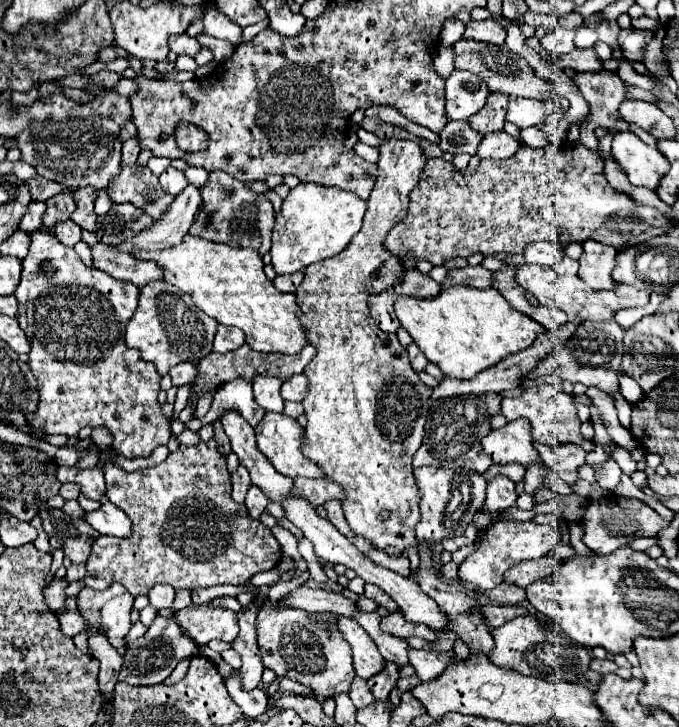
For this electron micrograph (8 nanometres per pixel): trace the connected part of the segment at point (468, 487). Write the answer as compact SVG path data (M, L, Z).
M436 465L414 467L414 479L420 493L420 523L416 525L416 537L422 543L462 535L486 497L484 475L468 471L468 467L466 469L444 469Z

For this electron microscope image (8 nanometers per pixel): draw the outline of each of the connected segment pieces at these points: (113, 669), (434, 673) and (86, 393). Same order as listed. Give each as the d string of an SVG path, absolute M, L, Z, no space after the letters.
M88 627L88 643L92 655L100 661L98 683L100 683L100 691L106 693L106 701L108 701L112 697L114 685L118 683L122 655L108 643L108 639L104 639L104 635L100 635L100 631L92 631L92 627Z
M414 647L408 649L408 657L410 657L410 665L416 669L416 673L422 681L430 681L430 679L438 677L450 663L448 655L434 655L428 651L414 649Z
M34 231L30 253L22 259L22 279L14 295L20 305L18 323L30 341L28 367L38 381L38 407L32 415L26 415L32 429L76 437L84 427L106 427L114 437L112 449L128 459L148 457L158 445L168 443L172 437L170 423L158 403L162 377L154 363L142 361L138 351L128 349L124 343L124 327L138 303L136 285L112 279L112 275L84 265L72 247L64 247L46 231Z

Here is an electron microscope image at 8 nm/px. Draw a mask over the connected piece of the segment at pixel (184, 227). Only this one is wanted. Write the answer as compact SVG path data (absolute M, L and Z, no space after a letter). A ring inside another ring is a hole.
M188 185L170 205L170 209L162 215L160 221L156 221L152 227L140 231L136 237L120 243L120 251L132 251L134 247L140 249L166 249L174 247L182 241L182 237L188 233L194 213L200 207L200 187Z

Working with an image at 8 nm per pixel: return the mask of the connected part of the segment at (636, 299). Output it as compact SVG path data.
M562 257L560 263L554 263L552 267L538 267L538 265L518 265L516 267L516 281L530 289L540 305L546 307L558 307L568 313L570 319L582 317L582 321L608 321L618 309L626 307L642 307L648 303L648 291L638 291L628 285L618 285L614 291L594 291L590 289L580 277L578 277L578 261L570 257Z

